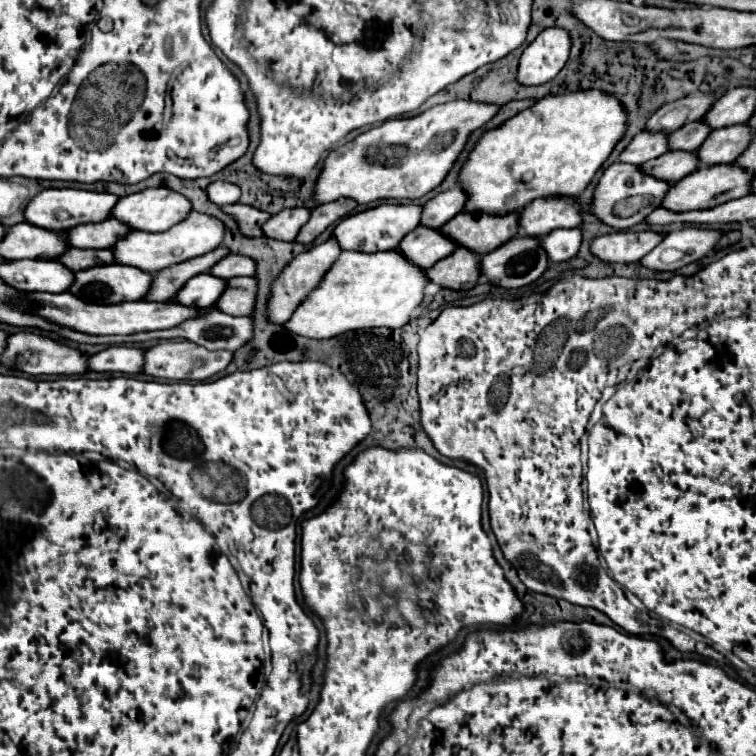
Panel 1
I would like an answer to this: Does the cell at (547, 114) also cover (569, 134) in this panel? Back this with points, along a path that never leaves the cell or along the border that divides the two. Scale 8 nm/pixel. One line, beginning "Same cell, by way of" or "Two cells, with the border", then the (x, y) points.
Same cell, by way of (574, 131)

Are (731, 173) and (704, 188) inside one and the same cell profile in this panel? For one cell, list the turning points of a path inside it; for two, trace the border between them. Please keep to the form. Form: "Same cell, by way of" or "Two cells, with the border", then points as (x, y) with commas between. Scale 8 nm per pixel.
Same cell, by way of (719, 188)

